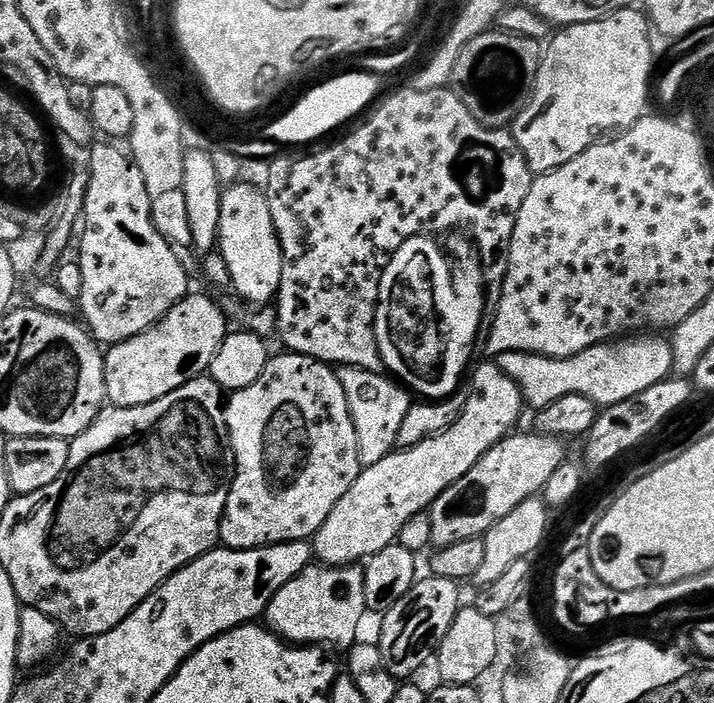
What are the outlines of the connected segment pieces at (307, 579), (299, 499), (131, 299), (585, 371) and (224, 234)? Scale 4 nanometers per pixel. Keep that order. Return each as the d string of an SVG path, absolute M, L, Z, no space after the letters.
M309 566L302 570L302 574L298 574L294 578L290 578L290 582L286 582L286 586L282 586L282 590L278 590L278 594L274 594L274 598L270 598L268 610L266 613L267 627L271 628L281 640L297 646L329 646L333 644L336 648L347 650L357 643L360 632L360 623L363 622L364 616L368 612L366 606L366 582L364 581L364 569L360 566L345 566L342 568L329 568L327 566Z
M285 351L283 355L273 355L269 359L262 378L258 378L258 382L242 390L231 393L224 404L228 441L232 444L232 456L236 460L236 467L232 473L232 489L220 523L220 544L226 548L265 548L267 544L289 544L295 540L311 541L320 531L322 522L330 518L330 510L338 506L342 494L346 494L346 490L354 486L354 482L360 477L362 471L358 458L358 434L354 430L350 406L346 402L346 390L342 390L342 382L337 369L331 364L324 364L309 356L299 356L297 352Z
M96 142L91 145L92 156L90 155L88 166L90 182L84 199L82 231L78 236L78 263L82 270L82 294L78 301L78 312L81 317L84 315L83 323L87 331L100 346L120 344L123 340L142 334L147 328L155 326L190 292L189 273L178 262L167 237L152 219L152 195L146 190L146 178L142 178L142 170L138 170L131 155L120 148L123 147L112 142Z
M636 334L631 338L617 338L561 360L533 356L531 352L507 352L498 357L498 363L507 376L514 378L529 409L550 406L550 402L558 402L558 398L566 398L566 394L582 394L582 398L590 398L605 409L626 402L626 398L634 398L634 394L642 394L642 390L650 390L650 386L673 375L672 345L660 336L663 335Z
M237 182L227 185L220 193L222 214L218 251L230 266L232 288L253 306L268 306L276 299L282 282L282 246L274 230L274 218L270 218L268 197L252 184Z

